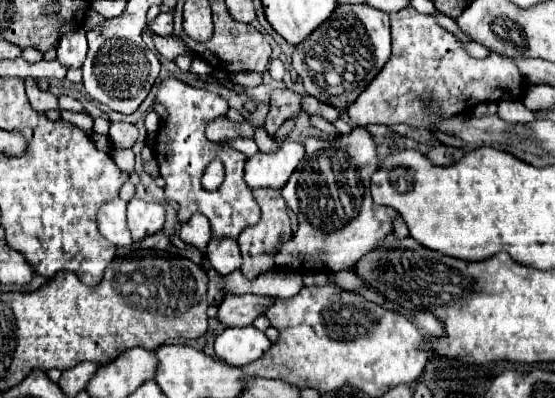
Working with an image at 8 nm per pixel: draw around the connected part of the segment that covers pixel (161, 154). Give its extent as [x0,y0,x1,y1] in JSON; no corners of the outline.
[151,78,261,238]

